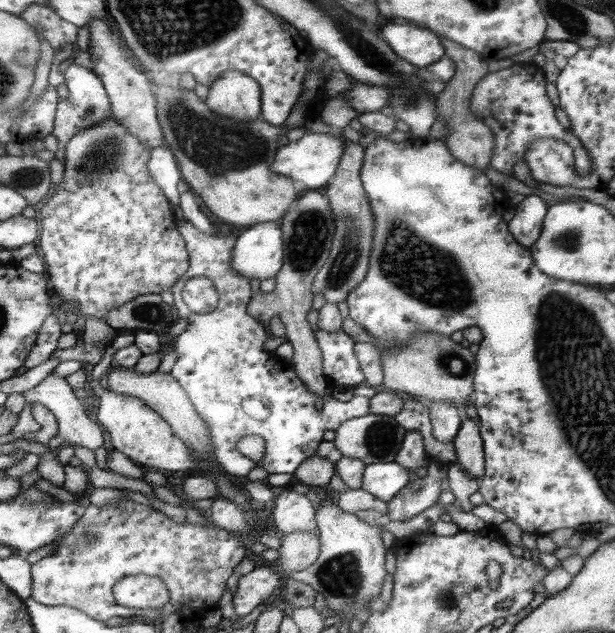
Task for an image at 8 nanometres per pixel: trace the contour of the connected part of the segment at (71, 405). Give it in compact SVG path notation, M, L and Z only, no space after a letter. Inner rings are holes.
M48 375L40 384L24 393L28 403L40 403L51 410L58 420L58 433L48 443L51 447L62 447L65 443L80 445L93 451L104 447L104 433L100 429L100 423L90 419L88 409L83 401L74 395L72 386L66 382L64 377Z

